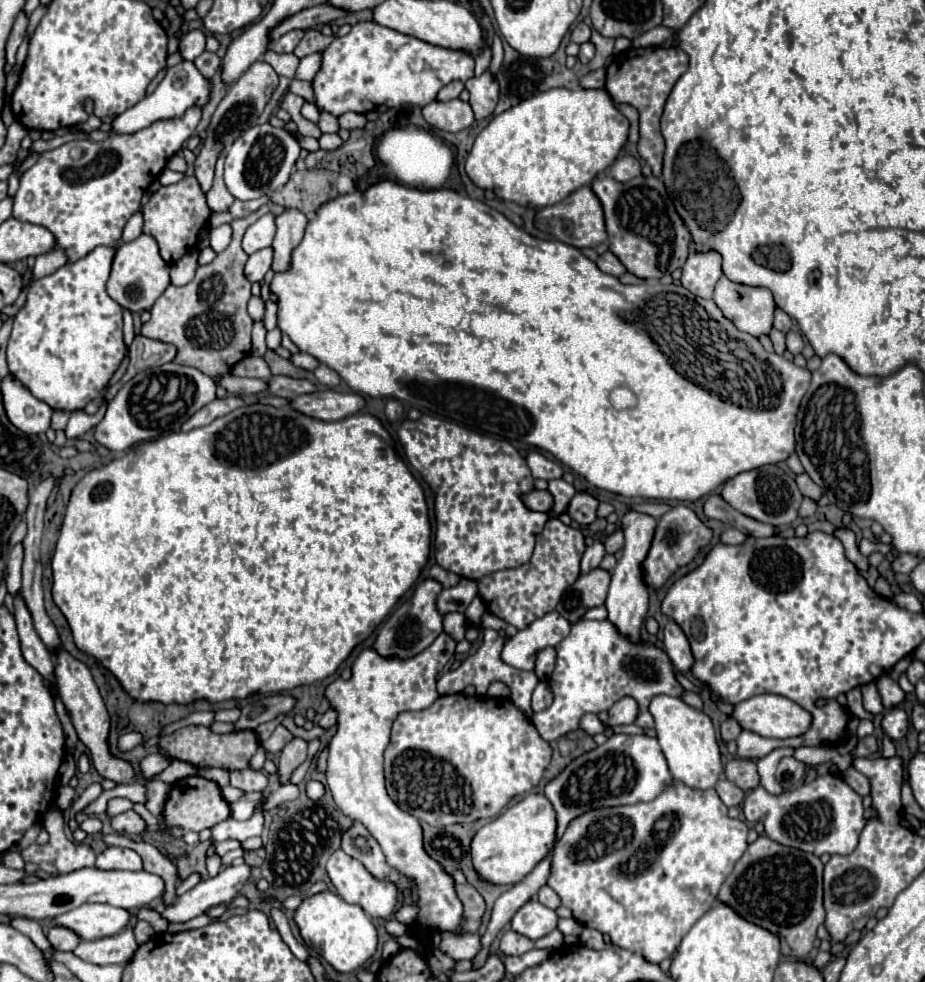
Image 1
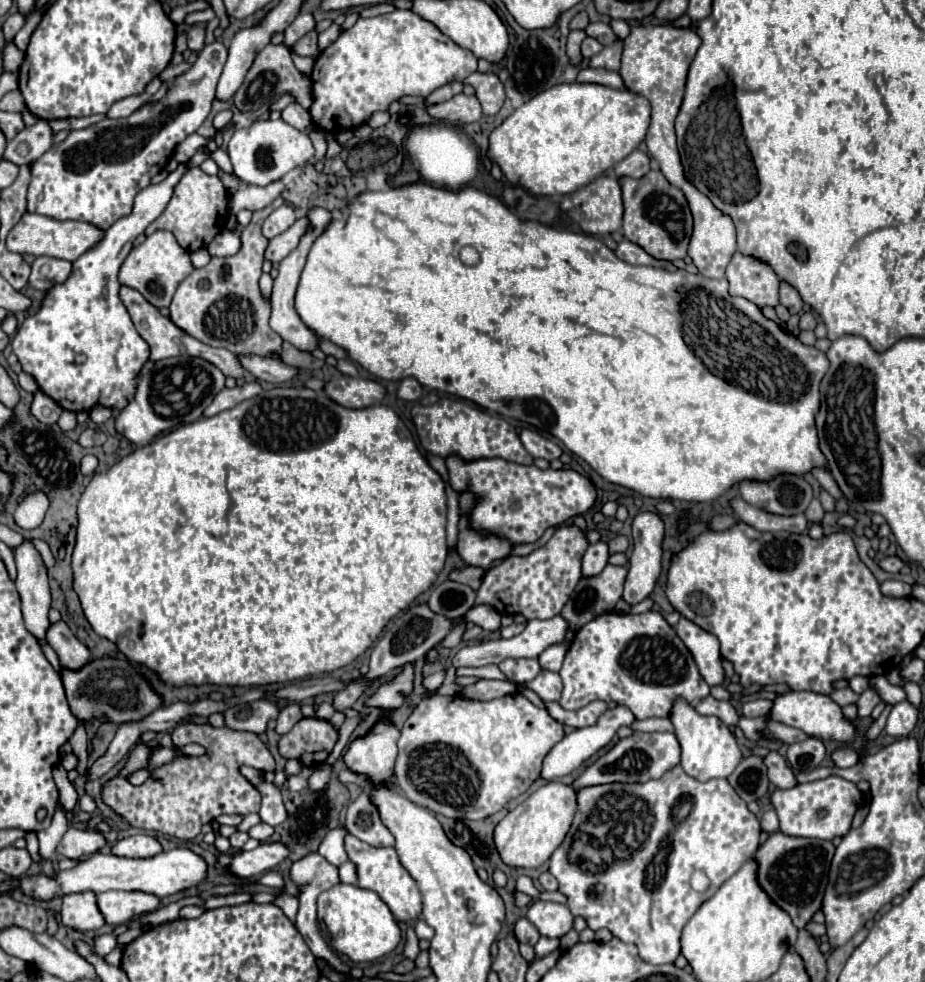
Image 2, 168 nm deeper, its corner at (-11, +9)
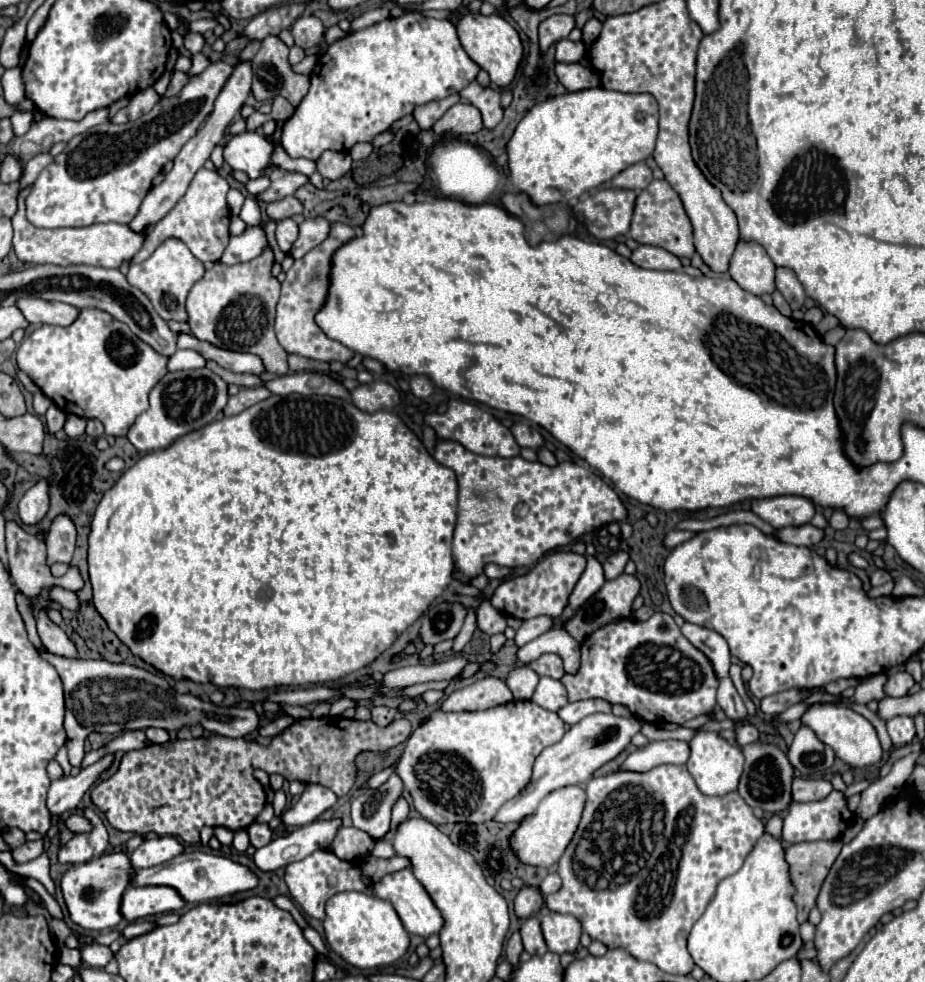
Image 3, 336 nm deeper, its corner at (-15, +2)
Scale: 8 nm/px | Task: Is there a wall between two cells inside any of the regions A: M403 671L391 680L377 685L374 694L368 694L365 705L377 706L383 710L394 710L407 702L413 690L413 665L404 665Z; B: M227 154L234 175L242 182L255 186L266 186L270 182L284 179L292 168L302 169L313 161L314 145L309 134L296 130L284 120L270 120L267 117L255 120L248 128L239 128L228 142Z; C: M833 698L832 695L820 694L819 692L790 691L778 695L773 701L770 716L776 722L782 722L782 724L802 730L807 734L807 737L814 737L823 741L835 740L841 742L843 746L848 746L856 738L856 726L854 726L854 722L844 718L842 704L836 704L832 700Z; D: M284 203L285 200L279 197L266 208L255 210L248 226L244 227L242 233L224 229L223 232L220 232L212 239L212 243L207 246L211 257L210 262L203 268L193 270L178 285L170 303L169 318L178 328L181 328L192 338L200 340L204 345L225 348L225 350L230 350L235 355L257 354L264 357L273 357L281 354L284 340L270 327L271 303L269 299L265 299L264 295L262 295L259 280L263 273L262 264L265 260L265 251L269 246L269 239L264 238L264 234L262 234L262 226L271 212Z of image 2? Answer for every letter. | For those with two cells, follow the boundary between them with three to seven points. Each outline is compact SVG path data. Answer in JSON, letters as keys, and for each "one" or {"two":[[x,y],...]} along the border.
{"A":"one","B":"one","C":"one","D":{"two":[[240,233],[240,247],[236,253],[225,257],[211,257]]}}

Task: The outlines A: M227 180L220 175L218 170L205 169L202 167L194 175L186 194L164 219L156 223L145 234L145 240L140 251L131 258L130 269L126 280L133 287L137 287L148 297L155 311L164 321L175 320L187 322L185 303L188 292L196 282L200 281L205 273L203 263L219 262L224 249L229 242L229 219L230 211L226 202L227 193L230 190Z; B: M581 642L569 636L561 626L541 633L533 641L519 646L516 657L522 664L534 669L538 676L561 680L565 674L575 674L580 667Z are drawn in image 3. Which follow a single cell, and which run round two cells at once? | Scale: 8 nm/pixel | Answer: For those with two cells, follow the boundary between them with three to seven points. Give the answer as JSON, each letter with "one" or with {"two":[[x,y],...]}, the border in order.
{"A":{"two":[[203,262],[179,238],[171,237],[165,239],[146,258],[131,264]]},"B":{"two":[[526,663],[544,653],[552,652],[560,657],[565,673]]}}

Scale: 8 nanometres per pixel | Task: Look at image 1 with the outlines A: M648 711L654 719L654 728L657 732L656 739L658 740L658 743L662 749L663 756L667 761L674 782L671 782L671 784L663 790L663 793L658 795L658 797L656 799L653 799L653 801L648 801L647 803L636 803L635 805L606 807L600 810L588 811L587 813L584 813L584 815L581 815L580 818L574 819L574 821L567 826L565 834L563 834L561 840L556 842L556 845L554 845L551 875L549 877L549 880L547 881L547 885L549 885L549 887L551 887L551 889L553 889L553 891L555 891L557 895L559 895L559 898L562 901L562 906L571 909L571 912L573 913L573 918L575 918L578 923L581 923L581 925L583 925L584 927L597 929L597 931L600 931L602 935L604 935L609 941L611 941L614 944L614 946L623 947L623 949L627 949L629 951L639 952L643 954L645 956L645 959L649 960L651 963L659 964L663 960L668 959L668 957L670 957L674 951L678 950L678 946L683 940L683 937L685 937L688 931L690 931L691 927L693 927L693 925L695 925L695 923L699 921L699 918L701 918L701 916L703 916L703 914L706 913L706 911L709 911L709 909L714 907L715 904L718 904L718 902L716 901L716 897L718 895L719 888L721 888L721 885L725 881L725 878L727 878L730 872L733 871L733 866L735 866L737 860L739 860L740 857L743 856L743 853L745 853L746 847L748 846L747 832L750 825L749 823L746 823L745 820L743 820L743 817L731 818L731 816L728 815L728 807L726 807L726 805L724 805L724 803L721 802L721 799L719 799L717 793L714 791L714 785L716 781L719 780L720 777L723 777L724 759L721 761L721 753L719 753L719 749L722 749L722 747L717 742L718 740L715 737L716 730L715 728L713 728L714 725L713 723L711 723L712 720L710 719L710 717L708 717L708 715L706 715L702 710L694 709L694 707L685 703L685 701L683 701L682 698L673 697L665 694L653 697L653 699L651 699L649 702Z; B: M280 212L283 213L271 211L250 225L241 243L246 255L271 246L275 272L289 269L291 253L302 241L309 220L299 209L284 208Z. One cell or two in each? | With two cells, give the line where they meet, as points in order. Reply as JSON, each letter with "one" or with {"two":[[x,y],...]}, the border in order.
{"A":{"two":[[674,781],[681,780],[693,788],[713,788]]},"B":{"two":[[275,213],[273,219],[275,232],[271,245]]}}

